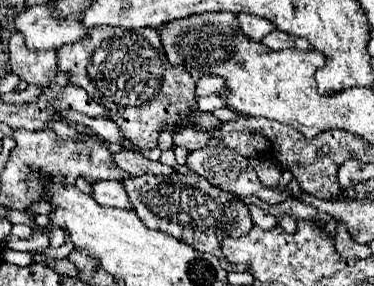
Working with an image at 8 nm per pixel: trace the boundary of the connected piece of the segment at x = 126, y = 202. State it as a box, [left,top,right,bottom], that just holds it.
[92,180,132,209]

